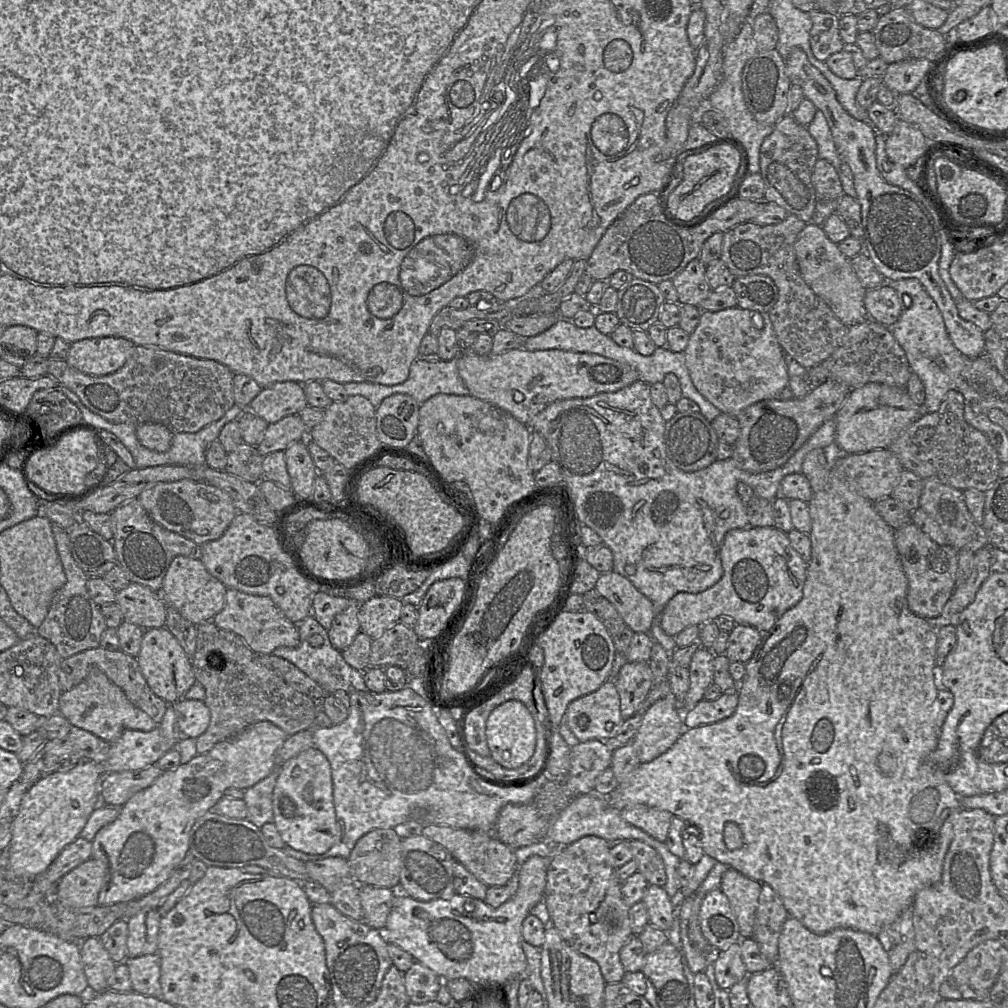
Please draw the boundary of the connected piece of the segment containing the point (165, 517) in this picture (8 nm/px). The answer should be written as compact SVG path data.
M204 481L160 482L145 489L138 500L156 523L198 545L219 539L238 514L225 491Z

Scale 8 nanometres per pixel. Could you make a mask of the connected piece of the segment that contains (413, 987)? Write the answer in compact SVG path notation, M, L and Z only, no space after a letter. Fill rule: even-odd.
M414 962L404 973L406 992L415 1004L435 1001L443 982L435 972L419 962Z

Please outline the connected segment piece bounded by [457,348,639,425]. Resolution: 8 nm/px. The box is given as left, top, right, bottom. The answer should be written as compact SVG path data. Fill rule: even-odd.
M517 348L488 355L462 351L457 357L457 367L470 395L496 405L526 425L557 400L614 392L639 380L638 372L626 363L598 354L559 349L529 351Z

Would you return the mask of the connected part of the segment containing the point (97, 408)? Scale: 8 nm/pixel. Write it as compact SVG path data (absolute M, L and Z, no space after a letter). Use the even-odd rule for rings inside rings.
M135 346L123 367L103 376L83 373L66 360L48 356L47 374L71 389L92 412L116 424L158 423L173 432L197 432L234 405L234 373L227 366L159 347Z

